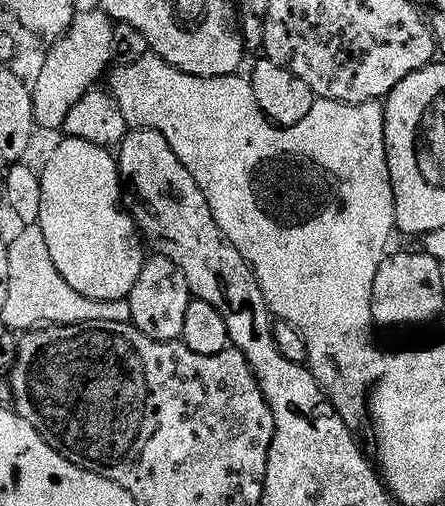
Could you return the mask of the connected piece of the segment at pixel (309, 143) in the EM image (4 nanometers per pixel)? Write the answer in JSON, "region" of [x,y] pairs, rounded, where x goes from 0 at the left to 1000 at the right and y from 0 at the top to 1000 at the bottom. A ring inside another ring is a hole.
{"region":[[[328,107],[315,119],[252,140],[245,180],[249,192],[272,209],[272,225],[281,225],[281,241],[303,257],[333,253],[360,261],[380,281],[389,304],[407,312],[416,336],[434,344],[434,360],[452,368],[452,383],[461,383],[461,399],[470,399],[470,415],[479,415],[479,431],[488,431],[488,447],[515,470],[515,478],[551,510],[555,524],[569,534],[578,557],[587,565],[587,581],[596,589],[600,609],[618,632],[649,636],[685,668],[690,686],[690,719],[712,755],[744,789],[744,800],[757,810],[775,836],[798,842],[804,830],[825,830],[829,822],[829,785],[840,777],[843,761],[861,745],[865,704],[843,682],[847,642],[838,628],[838,557],[847,549],[847,534],[872,504],[870,488],[879,482],[879,464],[890,464],[888,393],[879,381],[879,346],[870,326],[867,219],[852,202],[829,206],[769,206],[746,198],[710,196],[703,217],[667,249],[631,253],[609,243],[578,202],[578,186],[569,186],[569,170],[553,148],[490,150],[488,154],[452,154],[434,146],[416,146],[404,134],[380,130],[362,113]]]}

